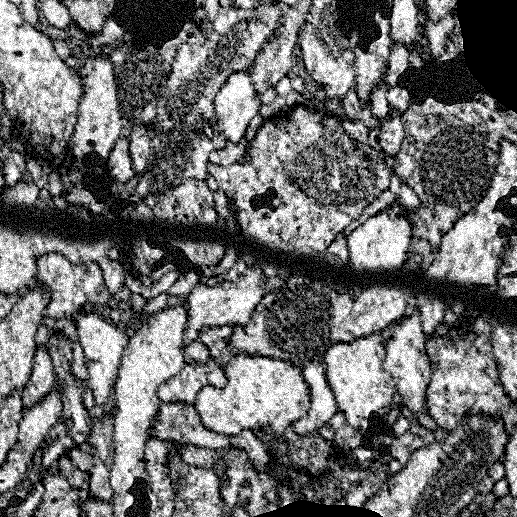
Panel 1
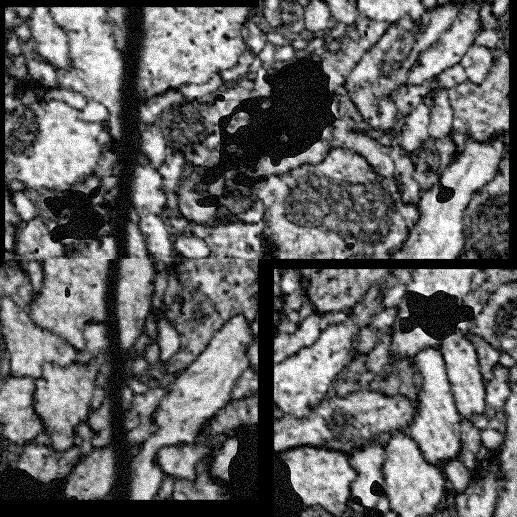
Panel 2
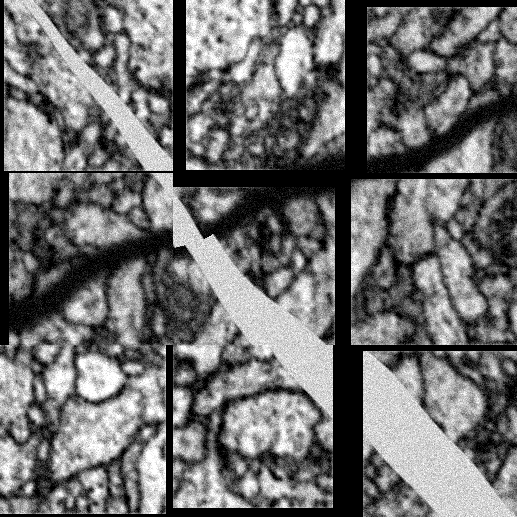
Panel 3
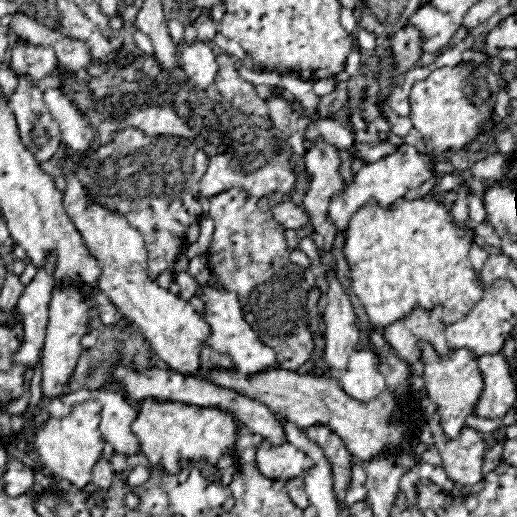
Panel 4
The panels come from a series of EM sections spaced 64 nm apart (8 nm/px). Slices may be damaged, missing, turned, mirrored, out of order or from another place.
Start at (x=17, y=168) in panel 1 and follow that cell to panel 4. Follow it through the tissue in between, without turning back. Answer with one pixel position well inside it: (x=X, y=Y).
(x=374, y=151)

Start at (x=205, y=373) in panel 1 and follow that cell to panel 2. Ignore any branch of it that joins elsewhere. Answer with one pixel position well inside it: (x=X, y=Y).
(x=182, y=462)

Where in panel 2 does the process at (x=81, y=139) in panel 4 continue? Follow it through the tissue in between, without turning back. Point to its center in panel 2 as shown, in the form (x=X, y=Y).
(x=416, y=129)

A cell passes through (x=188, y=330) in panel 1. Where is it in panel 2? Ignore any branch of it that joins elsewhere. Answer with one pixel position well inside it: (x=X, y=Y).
(x=297, y=385)

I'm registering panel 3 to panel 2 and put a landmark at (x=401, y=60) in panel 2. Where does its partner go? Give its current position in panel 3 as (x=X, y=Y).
(x=442, y=22)

